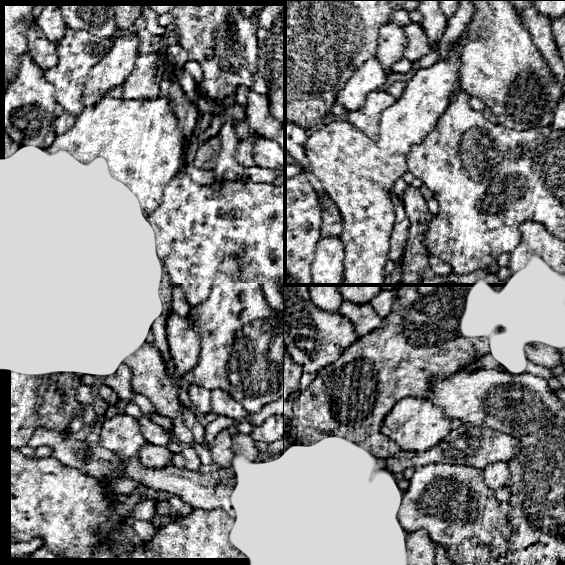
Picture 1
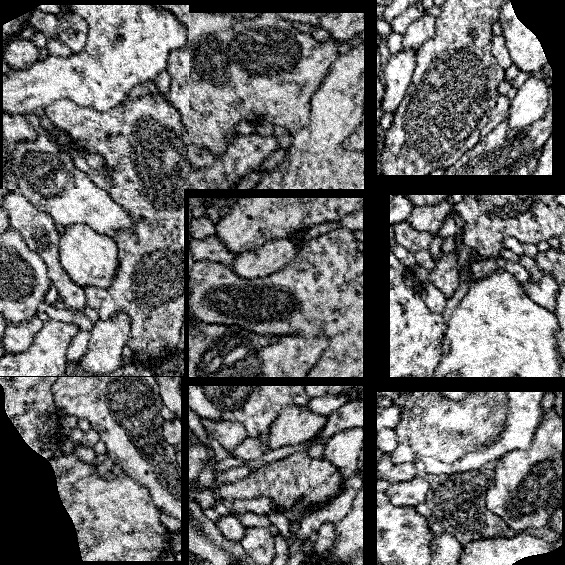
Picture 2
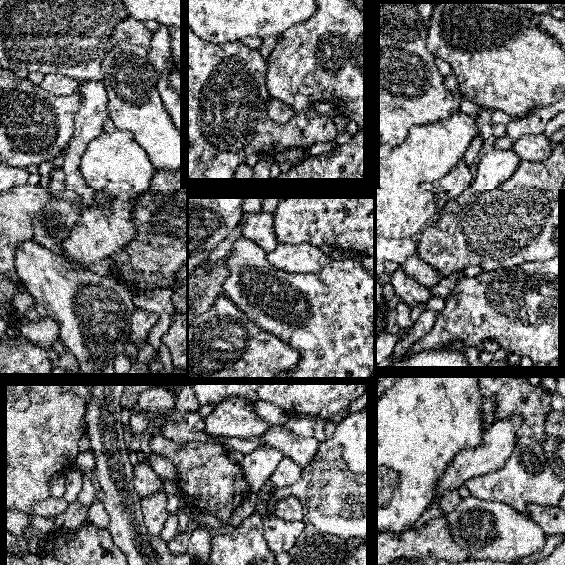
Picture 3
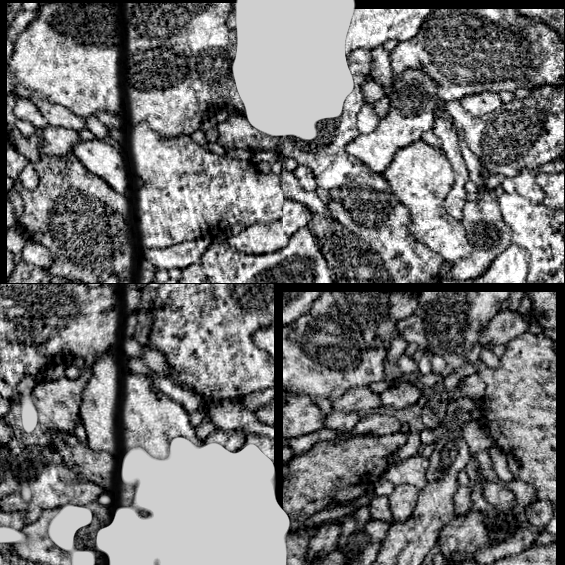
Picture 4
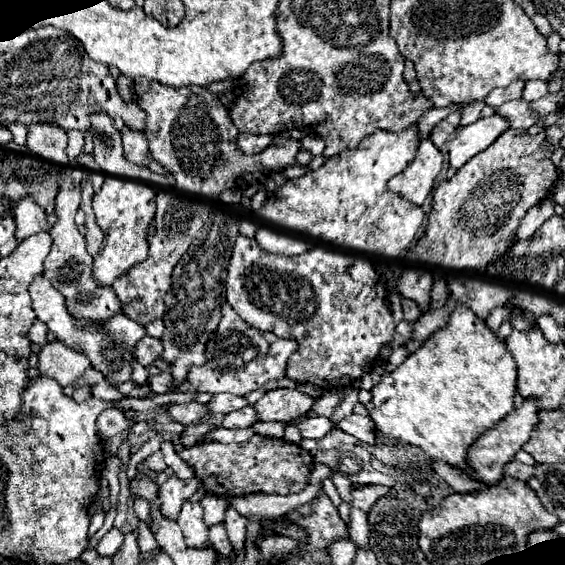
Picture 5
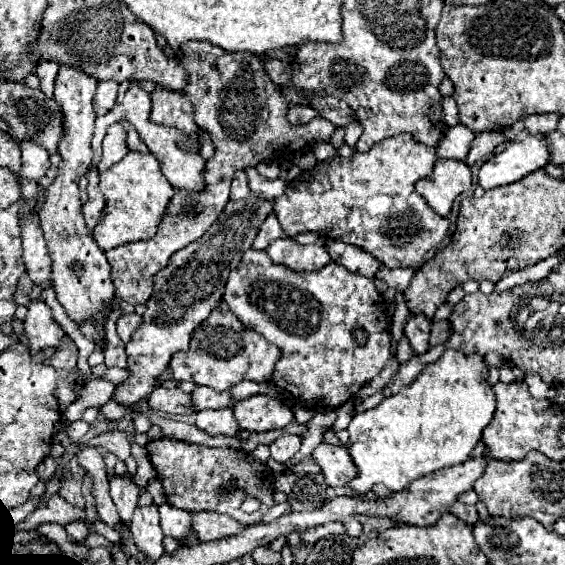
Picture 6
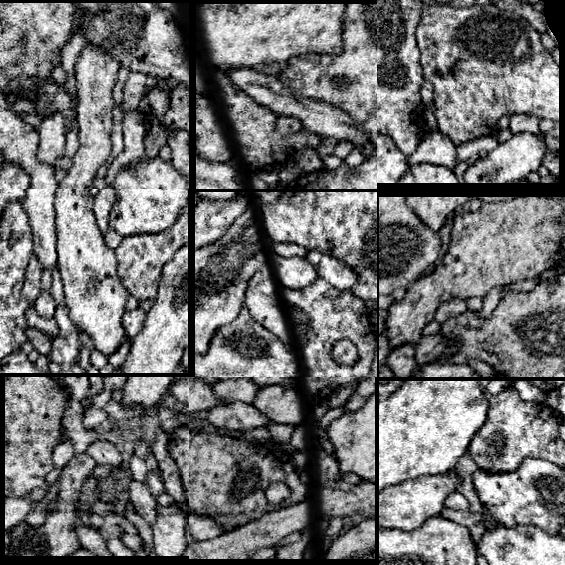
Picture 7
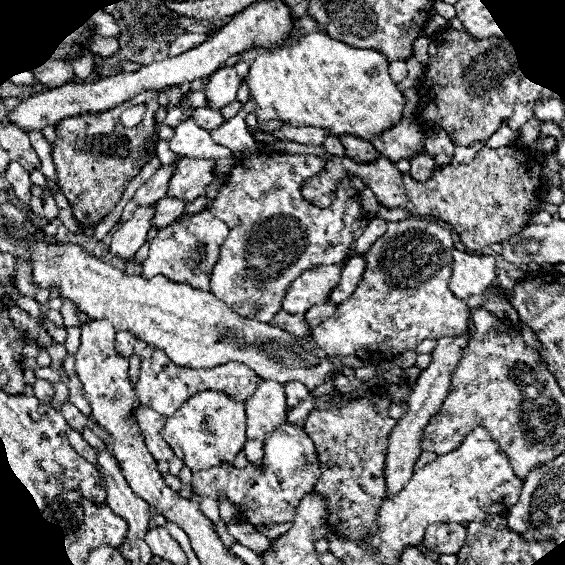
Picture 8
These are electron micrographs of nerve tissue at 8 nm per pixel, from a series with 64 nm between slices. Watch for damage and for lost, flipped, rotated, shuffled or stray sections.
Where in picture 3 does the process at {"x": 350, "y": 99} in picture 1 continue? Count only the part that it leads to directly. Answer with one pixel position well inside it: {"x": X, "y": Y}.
{"x": 496, "y": 167}

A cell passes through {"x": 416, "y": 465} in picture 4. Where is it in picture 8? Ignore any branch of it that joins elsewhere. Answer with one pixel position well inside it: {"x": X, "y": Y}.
{"x": 18, "y": 178}

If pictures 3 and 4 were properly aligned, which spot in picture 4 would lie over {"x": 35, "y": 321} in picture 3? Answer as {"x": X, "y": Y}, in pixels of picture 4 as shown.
{"x": 513, "y": 317}

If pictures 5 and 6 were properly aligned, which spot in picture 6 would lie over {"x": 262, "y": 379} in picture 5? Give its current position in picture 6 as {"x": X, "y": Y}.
{"x": 242, "y": 378}

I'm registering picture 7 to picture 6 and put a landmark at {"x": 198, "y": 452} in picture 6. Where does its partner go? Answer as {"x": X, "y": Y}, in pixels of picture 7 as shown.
{"x": 213, "y": 444}

